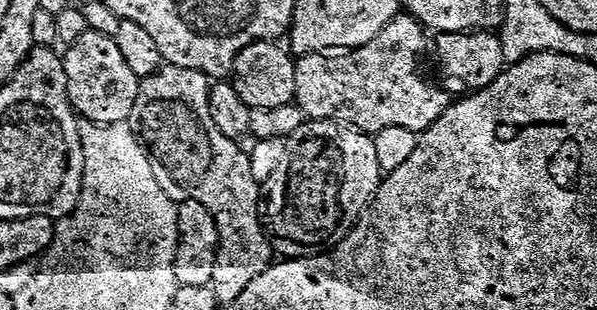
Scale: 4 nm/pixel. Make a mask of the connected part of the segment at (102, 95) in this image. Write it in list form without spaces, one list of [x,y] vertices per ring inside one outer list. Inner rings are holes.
[[[91,31],[82,35],[82,39],[67,50],[64,70],[68,80],[68,99],[73,110],[83,120],[84,117],[88,120],[85,122],[96,127],[111,127],[127,122],[130,111],[134,111],[134,99],[138,99],[141,78],[130,71],[115,39]]]

